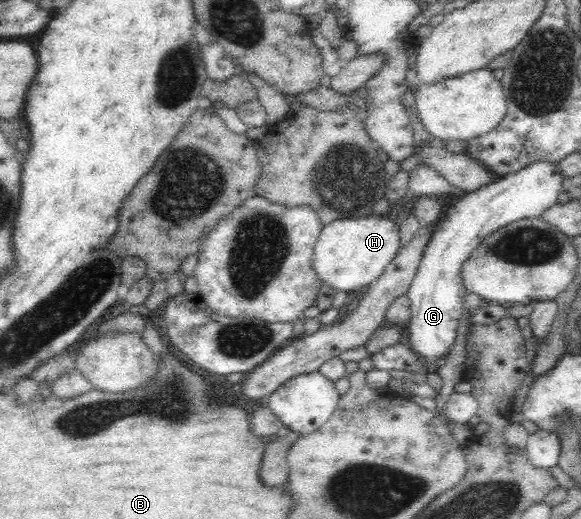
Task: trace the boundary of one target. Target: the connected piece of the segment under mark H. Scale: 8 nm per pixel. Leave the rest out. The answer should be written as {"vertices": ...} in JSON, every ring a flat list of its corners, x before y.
{"vertices":[[390,213,332,220,322,227,314,246,312,268,324,286,353,295,362,286,372,284,384,272,399,253,399,242,399,226,390,218]]}

